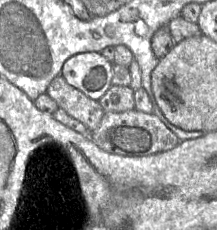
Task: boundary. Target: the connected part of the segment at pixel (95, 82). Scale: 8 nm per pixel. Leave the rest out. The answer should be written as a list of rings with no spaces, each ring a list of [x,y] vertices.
[[[84,52],[68,58],[61,74],[67,83],[89,98],[99,100],[112,84],[113,63],[100,52]]]

